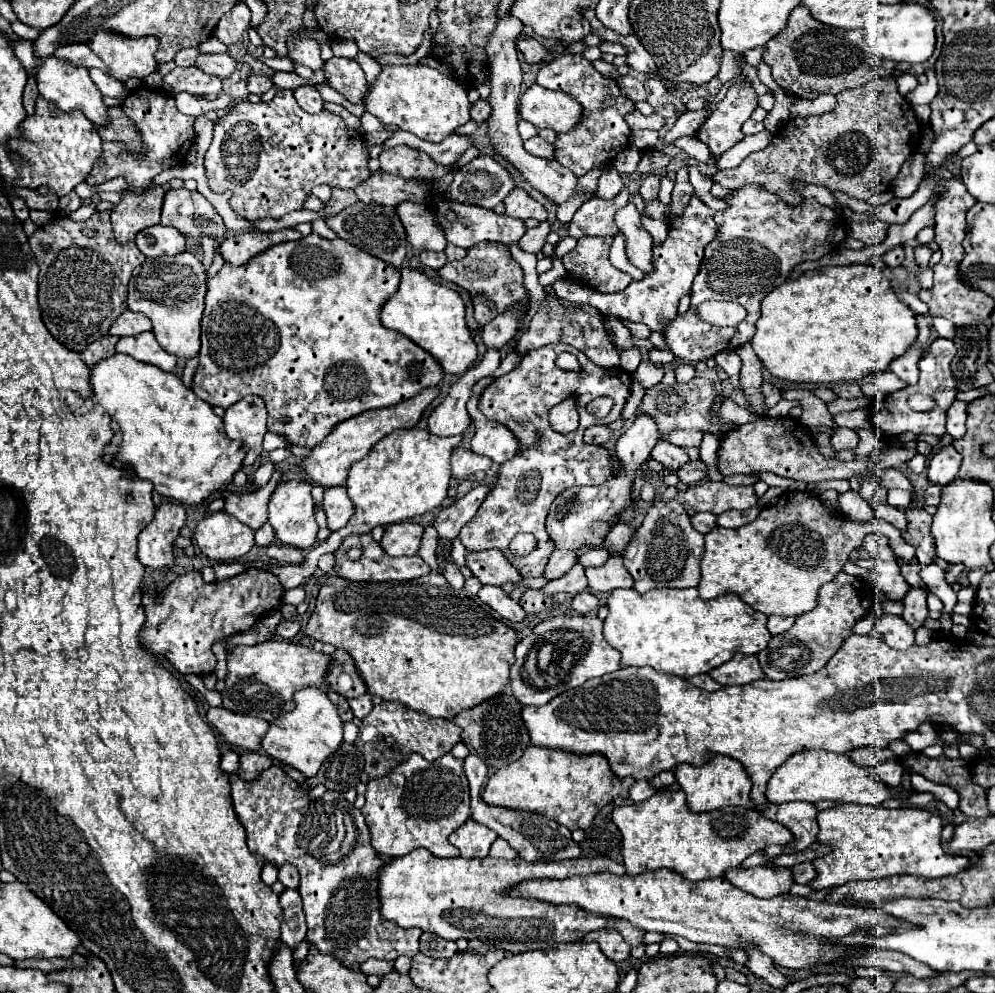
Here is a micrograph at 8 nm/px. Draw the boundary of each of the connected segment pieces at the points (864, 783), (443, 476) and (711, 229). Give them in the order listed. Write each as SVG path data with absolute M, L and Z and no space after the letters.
M809 749L791 755L777 771L773 771L765 797L771 803L787 803L787 801L807 801L815 803L821 799L829 801L841 801L841 803L859 803L859 805L883 805L889 799L897 797L909 797L915 789L905 789L897 787L891 789L887 787L881 777L875 773L871 767L859 767L855 765L847 755L837 755L837 753L827 753L823 749Z
M417 427L393 431L389 437L383 437L365 459L361 459L351 467L347 477L347 493L355 505L355 513L343 529L331 533L327 541L311 549L303 565L269 565L263 561L247 561L245 567L269 571L277 575L283 589L293 589L299 587L307 577L311 577L317 569L317 559L323 553L333 553L347 535L371 533L371 529L377 525L387 527L391 523L407 521L439 507L441 501L447 497L447 485L451 479L449 457L461 440L461 435L441 439Z
M695 195L685 207L685 215L673 223L669 229L669 237L661 247L653 247L653 257L655 257L655 271L645 275L643 281L633 281L625 291L619 293L605 293L605 295L592 295L592 290L585 286L567 279L555 281L551 287L559 299L571 302L589 304L597 307L603 315L617 315L625 317L629 321L645 323L647 327L661 331L661 323L665 319L673 319L677 315L677 301L683 295L691 293L691 283L699 271L699 263L703 259L703 249L705 245L717 235L717 223L713 221L715 211L711 211L703 201L699 201Z

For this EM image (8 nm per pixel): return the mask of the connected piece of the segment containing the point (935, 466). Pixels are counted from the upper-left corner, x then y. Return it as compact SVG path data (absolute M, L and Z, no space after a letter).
M951 443L949 445L943 445L929 459L927 479L929 479L931 485L951 483L951 479L957 477L959 467L961 467L961 455L957 453L957 449Z

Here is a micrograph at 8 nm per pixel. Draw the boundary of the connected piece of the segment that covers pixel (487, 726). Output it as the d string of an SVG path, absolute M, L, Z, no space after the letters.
M503 691L497 697L491 697L483 703L479 703L477 707L465 709L453 717L453 723L457 723L463 729L461 741L471 749L471 753L475 753L479 759L483 759L489 773L495 773L497 769L519 759L523 755L525 747L531 743L525 723L521 719L521 709L523 707L521 707L521 703L517 703L513 693Z

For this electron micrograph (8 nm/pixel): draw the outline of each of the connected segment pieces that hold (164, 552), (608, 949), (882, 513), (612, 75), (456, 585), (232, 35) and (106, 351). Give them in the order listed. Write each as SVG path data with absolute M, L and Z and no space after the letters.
M161 503L153 521L139 533L139 561L151 569L173 565L173 541L185 525L185 507Z
M593 931L589 935L585 935L583 943L599 943L601 951L615 963L625 961L629 957L631 947L625 943L625 939L621 939L621 935L617 935L617 931Z
M873 503L871 507L873 507L875 517L879 517L879 519L891 523L891 525L895 525L897 529L905 529L907 527L907 519L905 519L905 513L901 509L891 507L889 503Z
M603 59L593 61L593 67L595 67L603 77L607 77L607 79L617 79L617 77L619 77L617 67L615 67L615 65L611 65L611 63L605 63Z
M445 561L445 563L447 563L447 567L443 569L443 577L447 579L447 583L449 583L453 589L463 589L465 577L461 575L461 571L459 571L453 563L449 563L449 561Z
M237 3L237 7L233 7L233 11L229 11L229 15L223 15L217 29L215 29L215 37L219 41L223 41L225 45L231 43L241 43L241 33L245 33L245 29L249 27L251 15L249 9L245 7L245 3Z
M111 335L101 337L99 341L91 343L91 345L81 353L81 359L83 359L89 367L93 367L93 365L97 365L99 361L115 355L115 343L117 343L117 339L113 339Z

